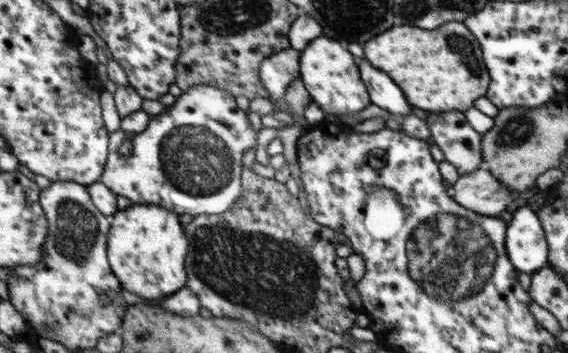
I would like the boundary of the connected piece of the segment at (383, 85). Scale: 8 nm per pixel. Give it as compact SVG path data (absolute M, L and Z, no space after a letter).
M357 59L358 68L360 68L360 77L370 91L370 101L372 104L377 105L396 115L408 116L414 106L410 105L402 93L402 89L382 71L374 69L366 59Z

